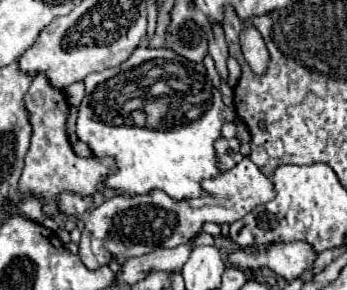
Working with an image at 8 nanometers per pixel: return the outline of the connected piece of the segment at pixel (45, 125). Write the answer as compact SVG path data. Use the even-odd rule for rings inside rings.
M44 75L34 77L28 93L24 95L24 103L26 103L26 111L32 125L32 141L24 159L18 191L34 191L44 201L44 207L42 207L44 213L52 217L58 213L54 199L62 191L68 189L68 191L78 191L82 195L94 195L98 181L102 181L110 171L114 171L114 163L110 163L110 159L94 159L94 157L80 159L74 155L72 145L68 143L68 137L66 137L68 103L62 91L54 91L50 83L46 83Z

